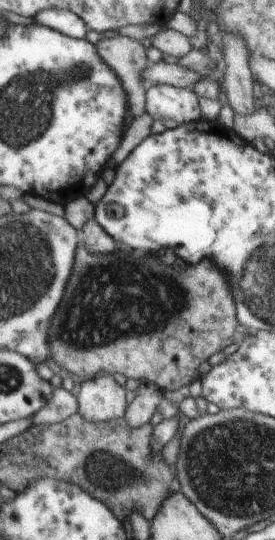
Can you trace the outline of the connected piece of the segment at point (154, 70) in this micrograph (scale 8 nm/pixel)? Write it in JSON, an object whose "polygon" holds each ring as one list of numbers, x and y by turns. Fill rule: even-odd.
{"polygon":[[161,61,151,64,143,69,143,81,149,85,175,86,191,88,200,80,200,76,190,69,179,67,179,64,167,64]]}

